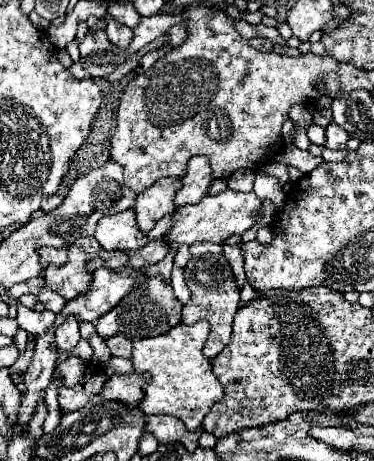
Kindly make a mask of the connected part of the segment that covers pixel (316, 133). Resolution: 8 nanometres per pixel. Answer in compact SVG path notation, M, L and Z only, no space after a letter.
M310 125L310 127L306 129L306 135L308 135L310 143L316 143L316 145L324 145L324 141L326 141L324 129L318 127L318 125Z

